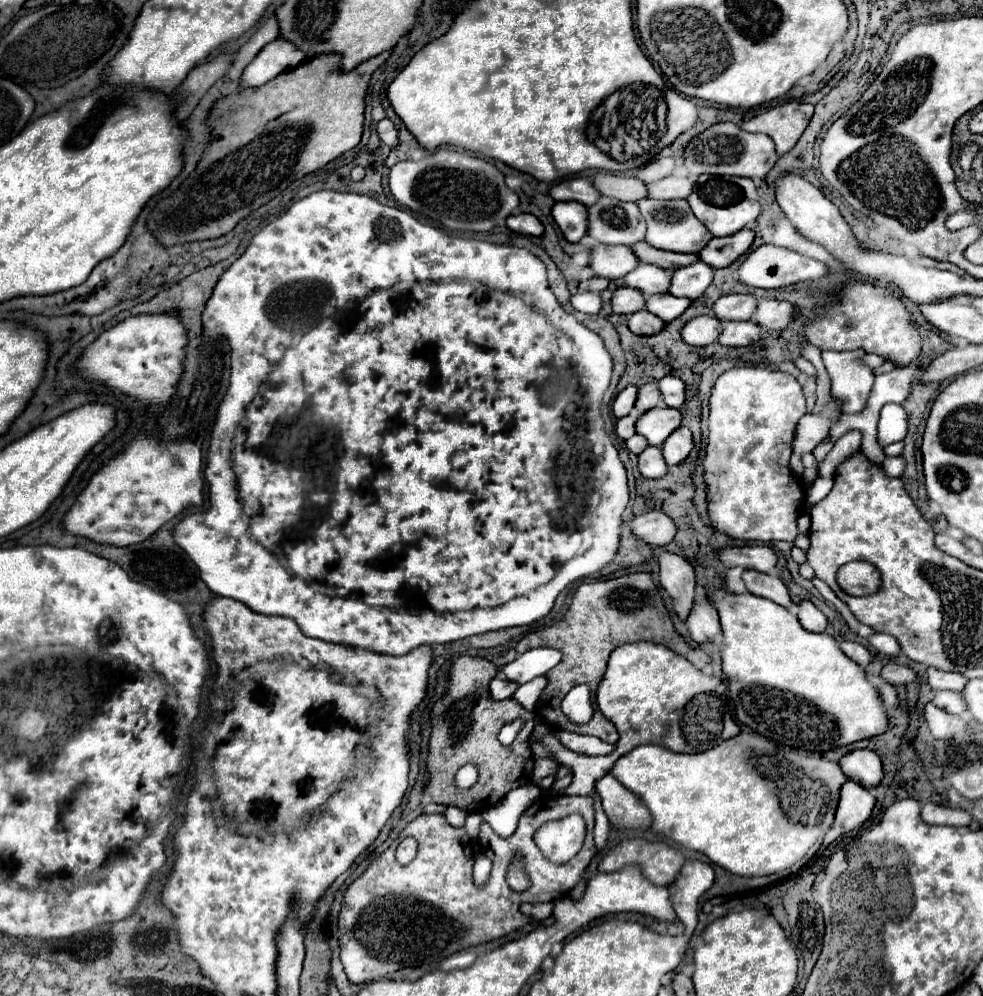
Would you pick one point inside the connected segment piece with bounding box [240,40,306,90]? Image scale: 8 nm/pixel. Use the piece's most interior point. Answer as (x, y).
(279, 55)

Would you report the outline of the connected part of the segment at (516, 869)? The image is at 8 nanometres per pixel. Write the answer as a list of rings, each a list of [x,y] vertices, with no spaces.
[[[514,858],[508,870],[508,886],[516,892],[524,892],[530,888],[528,874],[524,870],[524,858]]]

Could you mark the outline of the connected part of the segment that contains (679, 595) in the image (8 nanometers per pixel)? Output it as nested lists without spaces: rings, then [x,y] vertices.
[[[658,548],[658,560],[660,560],[660,584],[672,598],[672,606],[676,616],[686,622],[688,614],[694,606],[694,568],[676,554],[664,552]]]

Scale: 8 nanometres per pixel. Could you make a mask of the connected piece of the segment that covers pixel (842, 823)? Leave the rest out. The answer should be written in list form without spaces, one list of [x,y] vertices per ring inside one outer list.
[[[848,780],[844,788],[840,788],[840,800],[836,808],[836,816],[832,822],[830,832],[824,838],[824,846],[834,842],[840,834],[860,828],[872,814],[876,798],[864,790],[860,784]]]

